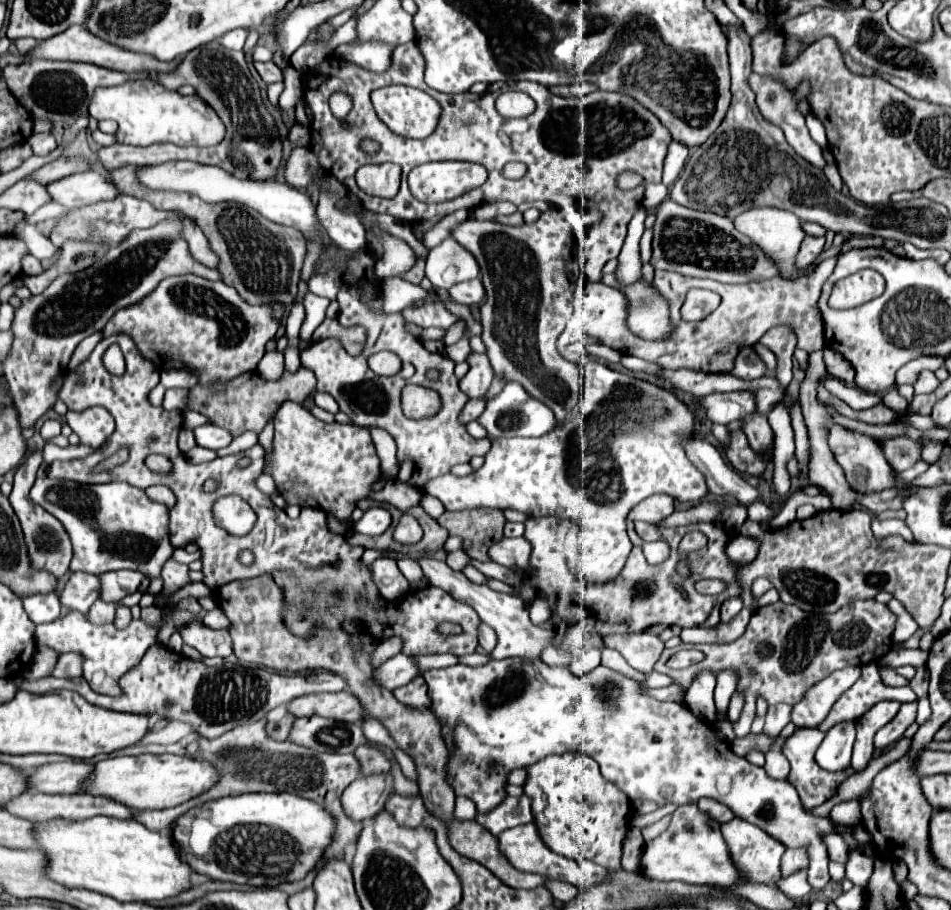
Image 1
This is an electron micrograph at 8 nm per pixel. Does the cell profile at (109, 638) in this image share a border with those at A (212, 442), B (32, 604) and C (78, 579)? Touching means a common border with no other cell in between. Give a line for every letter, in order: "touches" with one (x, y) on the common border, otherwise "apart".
A: apart
B: touches (51, 621)
C: touches (76, 610)

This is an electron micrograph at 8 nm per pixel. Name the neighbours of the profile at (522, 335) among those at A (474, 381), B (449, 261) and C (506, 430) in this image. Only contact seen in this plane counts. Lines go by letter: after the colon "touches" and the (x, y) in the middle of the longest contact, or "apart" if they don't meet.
A: touches (489, 363)
B: touches (469, 252)
C: touches (534, 398)

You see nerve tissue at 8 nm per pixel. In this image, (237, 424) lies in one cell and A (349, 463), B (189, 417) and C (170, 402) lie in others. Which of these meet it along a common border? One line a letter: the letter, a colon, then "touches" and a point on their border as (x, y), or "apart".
A: touches (289, 401)
B: touches (199, 412)
C: touches (186, 399)

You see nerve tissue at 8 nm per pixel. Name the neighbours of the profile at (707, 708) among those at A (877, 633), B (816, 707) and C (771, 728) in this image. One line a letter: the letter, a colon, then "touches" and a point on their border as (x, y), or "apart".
A: touches (697, 677)
B: apart
C: apart

